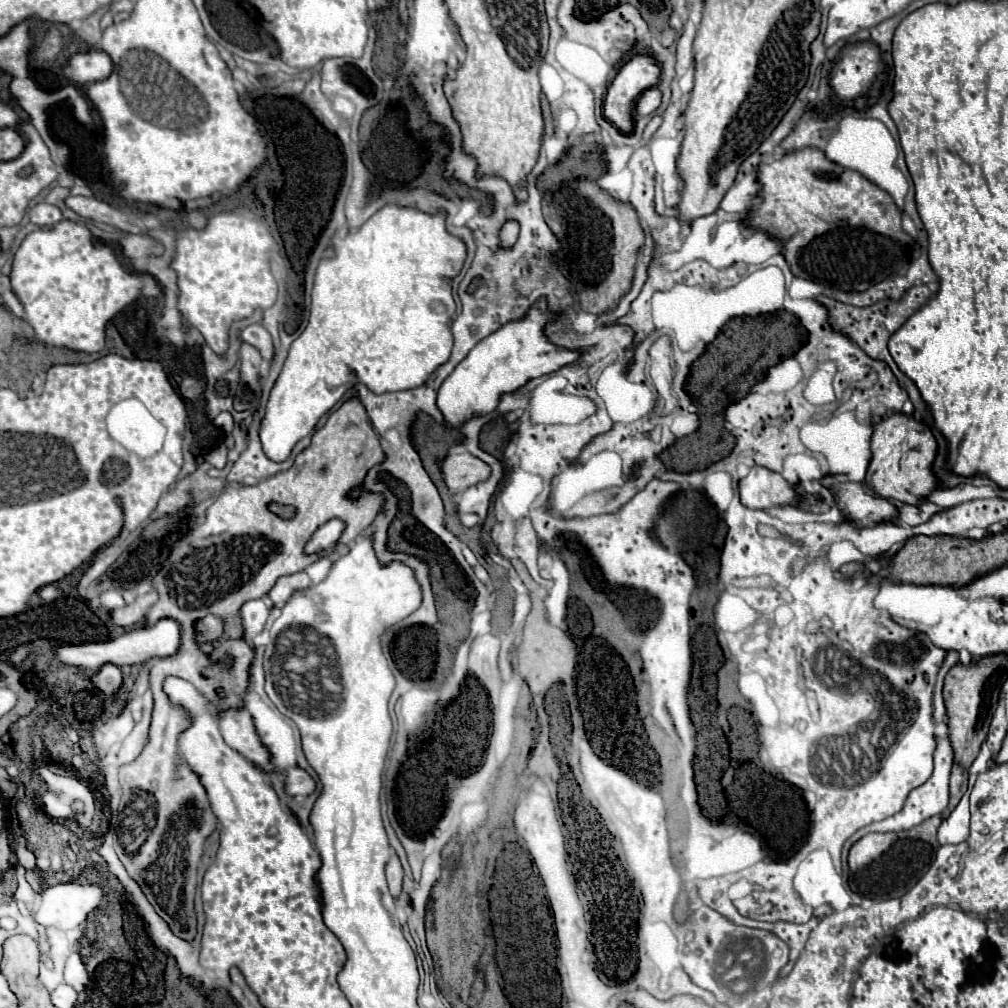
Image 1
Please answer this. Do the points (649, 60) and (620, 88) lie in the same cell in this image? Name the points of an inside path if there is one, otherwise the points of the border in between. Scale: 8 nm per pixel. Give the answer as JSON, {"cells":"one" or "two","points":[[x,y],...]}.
{"cells":"one","points":[[632,71]]}

